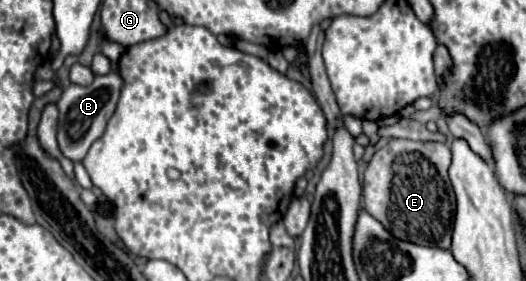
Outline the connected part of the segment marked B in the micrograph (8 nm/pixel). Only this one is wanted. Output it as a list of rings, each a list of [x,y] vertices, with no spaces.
[[[112,62],[112,68],[108,74],[104,76],[94,76],[92,84],[88,86],[76,86],[70,84],[60,100],[58,100],[58,110],[60,110],[60,120],[58,120],[58,144],[60,150],[66,158],[70,158],[72,162],[82,160],[88,152],[88,148],[92,146],[94,140],[98,140],[110,120],[110,116],[116,110],[118,98],[120,98],[120,90],[124,86],[124,80],[120,76],[120,62]]]

